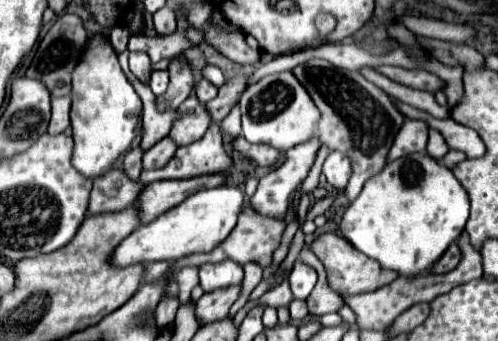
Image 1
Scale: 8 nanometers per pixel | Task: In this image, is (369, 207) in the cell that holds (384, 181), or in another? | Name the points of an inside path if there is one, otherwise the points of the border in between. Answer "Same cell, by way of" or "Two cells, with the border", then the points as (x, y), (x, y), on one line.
Same cell, by way of (389, 191)

